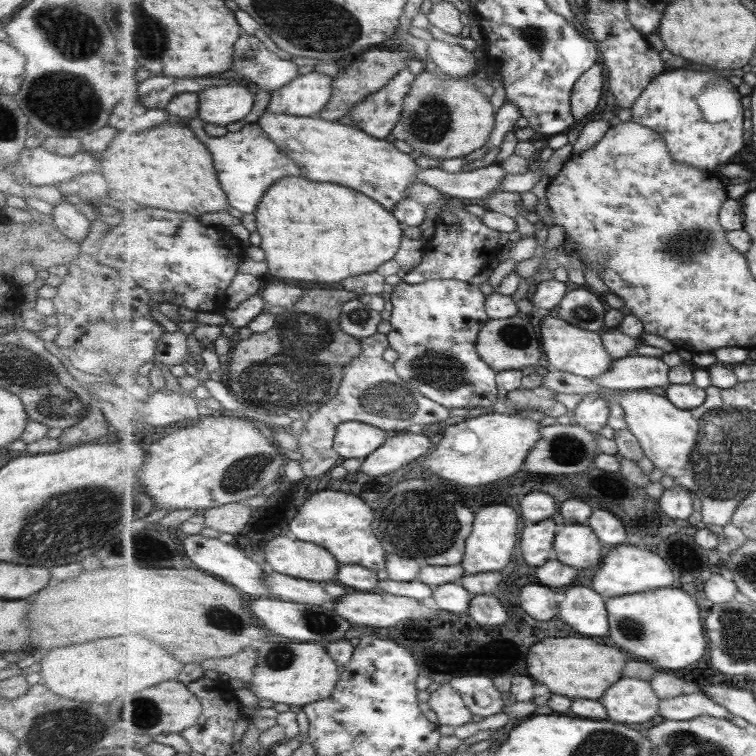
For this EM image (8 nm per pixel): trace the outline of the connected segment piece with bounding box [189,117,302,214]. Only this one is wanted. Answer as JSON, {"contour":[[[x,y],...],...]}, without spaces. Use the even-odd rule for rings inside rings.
{"contour":[[[199,117],[189,122],[191,122],[190,129],[195,132],[199,140],[207,144],[207,148],[211,148],[215,156],[215,166],[219,168],[219,182],[223,184],[227,198],[231,196],[233,208],[245,214],[255,214],[257,207],[261,204],[261,198],[266,195],[267,188],[285,176],[301,176],[302,174],[299,165],[262,131],[262,127],[257,122],[245,125],[238,132],[231,132],[220,138],[207,134],[204,123]]]}

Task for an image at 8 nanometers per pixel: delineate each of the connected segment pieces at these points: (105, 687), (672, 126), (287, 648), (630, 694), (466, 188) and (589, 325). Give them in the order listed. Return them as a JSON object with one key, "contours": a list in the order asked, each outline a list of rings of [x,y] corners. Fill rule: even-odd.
{"contours":[[[[141,636],[99,638],[87,644],[71,644],[38,655],[40,682],[53,694],[81,702],[111,702],[125,692],[141,692],[167,680],[178,680],[183,662],[171,656],[159,642]]],[[[681,69],[661,73],[643,91],[631,109],[633,112],[631,121],[659,132],[659,136],[667,140],[675,160],[689,162],[705,170],[715,170],[717,166],[731,162],[731,158],[745,144],[743,140],[745,108],[743,108],[742,93],[727,78],[721,78],[717,73]],[[711,102],[725,104],[727,106],[725,114],[713,110],[717,106],[713,106]]],[[[264,642],[257,646],[258,665],[249,690],[261,701],[277,702],[289,706],[305,706],[309,703],[328,700],[338,686],[341,676],[339,665],[326,651],[325,645],[314,642],[293,644],[293,642]]],[[[623,678],[619,684],[613,684],[603,696],[601,702],[605,704],[609,718],[621,724],[633,722],[647,722],[659,712],[658,693],[654,687],[637,678]]],[[[500,164],[487,165],[470,171],[446,172],[441,167],[426,168],[418,172],[418,182],[424,182],[449,198],[474,202],[487,198],[505,178]]],[[[585,285],[569,291],[555,314],[579,328],[601,332],[608,309],[603,297]]]]}

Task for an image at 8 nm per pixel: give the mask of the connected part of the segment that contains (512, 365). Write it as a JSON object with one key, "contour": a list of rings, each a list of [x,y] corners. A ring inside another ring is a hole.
{"contour":[[[512,316],[506,319],[489,319],[478,334],[478,353],[482,359],[490,364],[496,372],[507,369],[523,370],[525,366],[537,366],[541,358],[542,337],[539,338],[539,330],[531,324],[531,321],[524,320],[519,316]],[[529,328],[529,338],[527,338]]]}

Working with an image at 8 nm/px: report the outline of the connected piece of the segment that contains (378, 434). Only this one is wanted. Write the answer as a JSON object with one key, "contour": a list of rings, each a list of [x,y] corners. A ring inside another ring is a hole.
{"contour":[[[351,421],[340,424],[334,440],[334,449],[345,458],[365,459],[381,448],[387,432],[375,425]]]}

